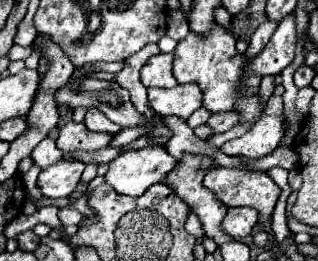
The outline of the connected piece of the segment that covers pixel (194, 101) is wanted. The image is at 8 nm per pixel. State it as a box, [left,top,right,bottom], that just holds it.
[148,83,202,119]

